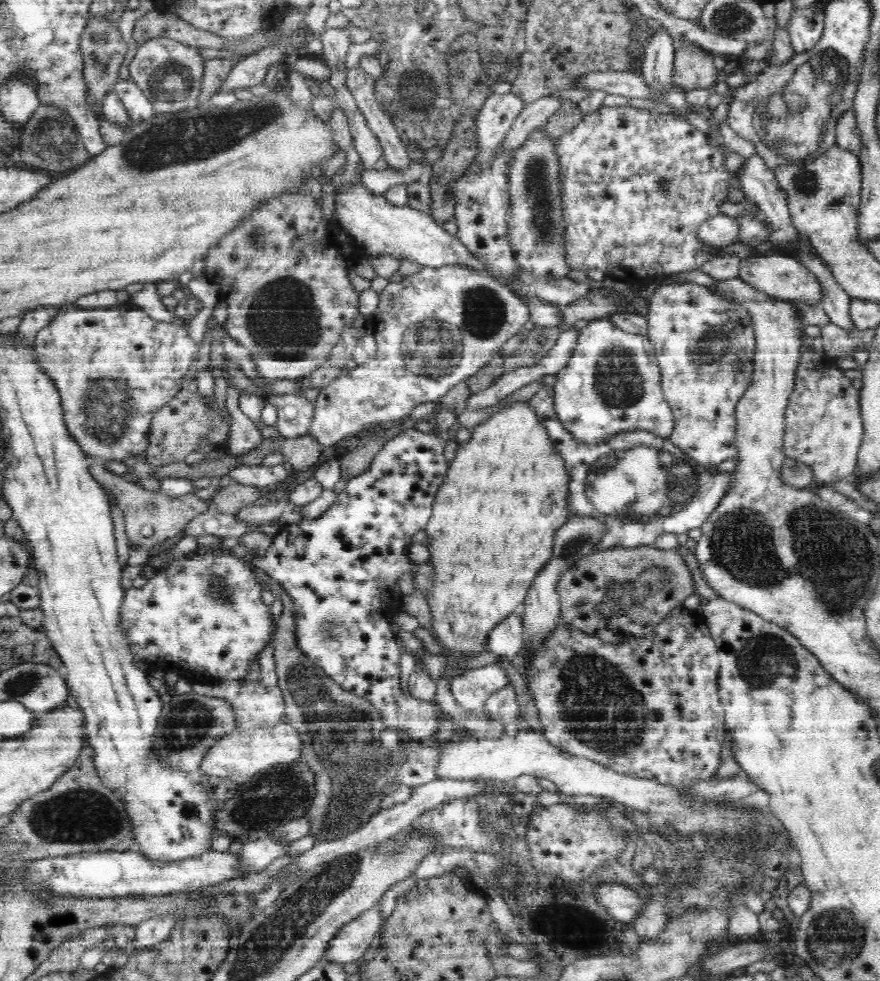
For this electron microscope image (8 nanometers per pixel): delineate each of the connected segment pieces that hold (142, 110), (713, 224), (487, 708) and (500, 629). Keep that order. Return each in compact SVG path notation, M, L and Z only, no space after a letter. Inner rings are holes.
M120 80L116 86L117 98L124 103L130 119L134 123L151 120L155 115L152 103L145 97L141 88L133 80Z
M718 213L705 220L698 229L700 242L715 248L722 248L738 242L739 224L737 218Z
M508 682L508 686L489 695L482 711L490 720L498 720L500 724L504 725L508 722L517 722L520 718L518 708L514 687Z
M516 610L488 634L486 651L503 658L512 658L522 647L522 634L523 615L520 610Z

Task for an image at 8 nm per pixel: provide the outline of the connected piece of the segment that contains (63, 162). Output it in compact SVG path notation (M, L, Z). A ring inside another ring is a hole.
M40 103L31 120L22 128L21 166L31 171L48 171L50 168L68 169L86 163L92 156L88 154L78 133L70 115L56 108L56 106L46 106Z

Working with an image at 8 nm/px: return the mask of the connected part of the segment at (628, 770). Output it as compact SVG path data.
M685 604L678 605L669 612L669 615L661 620L656 626L656 630L649 636L642 636L640 639L632 638L624 644L608 644L602 642L594 636L583 634L580 630L571 628L569 624L556 626L546 642L540 644L540 648L530 656L527 671L527 685L529 693L535 701L538 708L539 718L544 725L543 736L548 742L555 747L562 749L569 755L583 757L588 760L597 762L602 766L608 767L617 773L625 775L634 775L638 778L650 779L660 784L668 784L680 790L689 787L696 782L710 780L714 778L721 758L720 753L723 751L724 740L727 740L727 730L724 722L724 711L720 710L720 697L718 692L718 673L720 661L717 656L717 646L711 637L709 628L706 627L705 619L702 619L694 610L686 608Z

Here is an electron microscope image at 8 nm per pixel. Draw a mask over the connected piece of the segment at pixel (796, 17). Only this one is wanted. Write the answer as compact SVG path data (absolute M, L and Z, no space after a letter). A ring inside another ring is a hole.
M811 4L803 10L794 9L791 15L788 31L793 50L798 54L812 51L822 37L825 14L815 5Z

